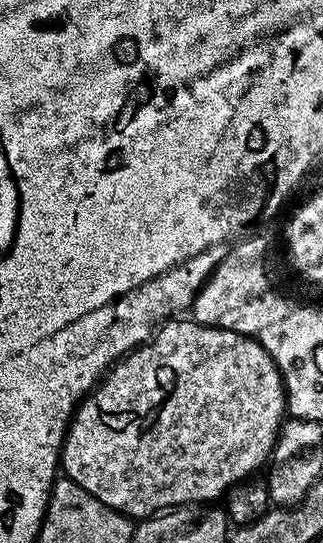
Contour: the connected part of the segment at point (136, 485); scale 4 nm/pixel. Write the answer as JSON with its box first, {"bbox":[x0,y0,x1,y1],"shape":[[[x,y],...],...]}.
{"bbox":[60,318,286,522],"shape":[[[169,318],[152,333],[145,344],[133,348],[127,356],[120,357],[107,372],[103,380],[80,401],[72,420],[68,423],[68,433],[60,451],[60,468],[67,479],[73,480],[86,494],[94,494],[98,502],[110,506],[115,512],[139,522],[150,516],[175,510],[185,506],[208,506],[225,495],[229,488],[241,483],[265,467],[271,461],[272,451],[280,433],[280,425],[286,419],[286,397],[284,380],[280,377],[278,366],[270,354],[257,340],[238,334],[234,330],[211,328],[198,324],[191,318]]]}

